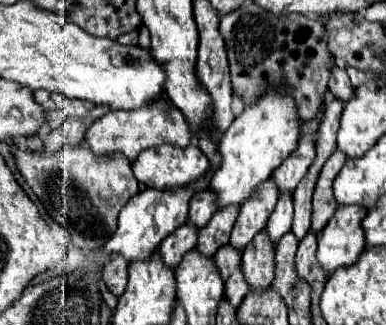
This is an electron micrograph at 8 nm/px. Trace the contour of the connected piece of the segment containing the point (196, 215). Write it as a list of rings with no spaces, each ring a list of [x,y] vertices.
[[[202,189],[196,191],[190,199],[190,211],[188,211],[188,221],[190,225],[194,225],[196,229],[202,229],[210,217],[214,215],[214,211],[218,211],[218,207],[214,205],[214,195],[210,189]]]

